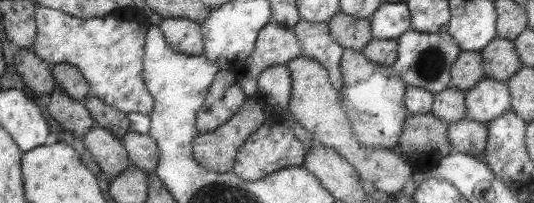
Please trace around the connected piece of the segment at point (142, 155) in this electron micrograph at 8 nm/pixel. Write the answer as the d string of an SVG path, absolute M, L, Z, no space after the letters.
M128 131L120 140L128 154L130 164L149 174L154 172L159 159L159 150L150 136Z

